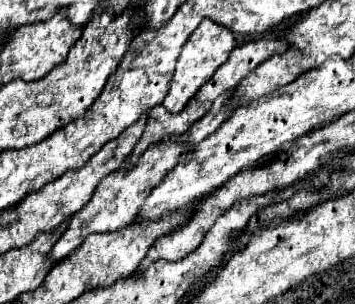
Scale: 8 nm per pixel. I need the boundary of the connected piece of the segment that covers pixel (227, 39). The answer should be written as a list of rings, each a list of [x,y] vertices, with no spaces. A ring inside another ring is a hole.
[[[203,19],[201,25],[191,33],[189,41],[181,49],[181,55],[179,55],[177,67],[175,67],[175,75],[171,81],[171,89],[163,99],[163,107],[171,113],[179,113],[187,105],[187,101],[197,93],[197,89],[203,83],[207,83],[207,79],[211,79],[215,69],[227,61],[227,57],[235,45],[237,45],[235,35],[229,29],[217,25],[211,19]]]

